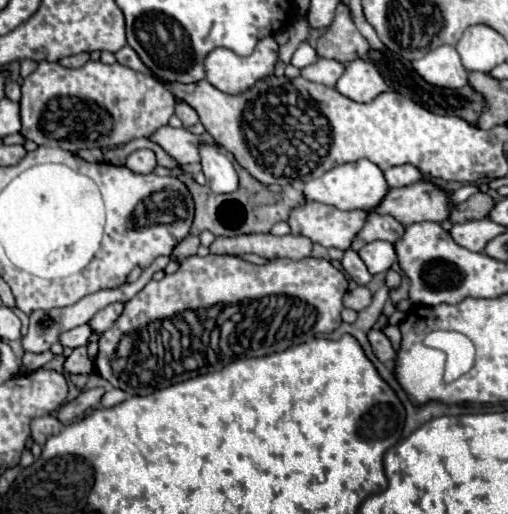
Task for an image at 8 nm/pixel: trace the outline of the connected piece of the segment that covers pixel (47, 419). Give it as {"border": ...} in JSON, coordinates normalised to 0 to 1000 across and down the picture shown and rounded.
{"border":[[[94,805],[94,809],[67,813],[67,817],[63,817],[63,852],[67,852],[71,864],[87,868],[91,856],[94,856],[94,848],[114,844],[118,833],[122,833],[122,825],[114,821],[110,809],[98,809],[98,805]]]}

